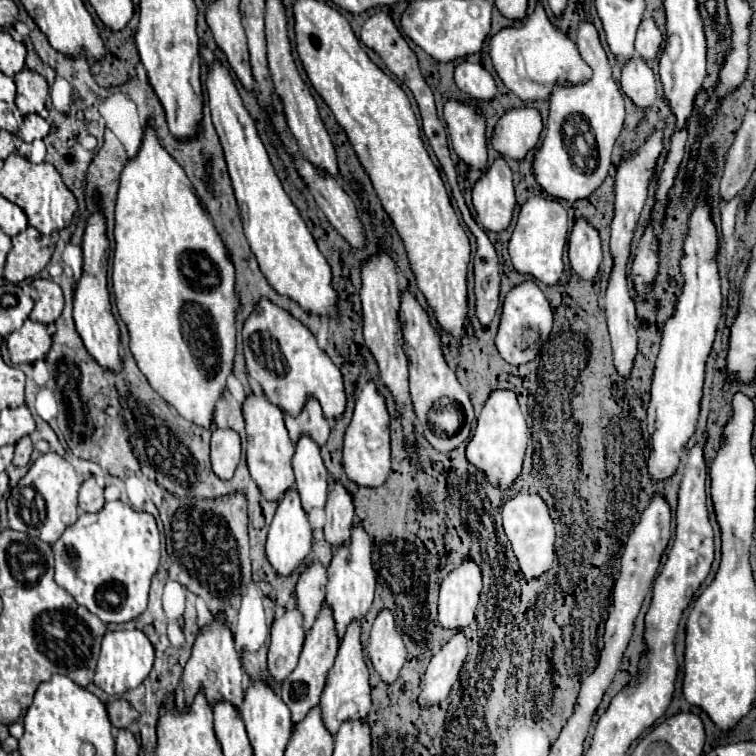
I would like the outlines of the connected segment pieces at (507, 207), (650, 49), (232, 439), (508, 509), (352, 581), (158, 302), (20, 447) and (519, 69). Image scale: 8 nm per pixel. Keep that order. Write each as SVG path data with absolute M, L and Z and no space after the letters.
M498 157L472 187L472 203L478 221L488 231L502 231L512 221L514 177L504 157Z
M646 17L642 19L638 33L636 33L636 53L642 55L642 59L646 59L648 63L652 63L652 59L656 57L660 43L662 43L662 33L656 27L654 21L646 21Z
M216 427L210 441L212 469L220 479L230 479L240 461L240 437L232 429Z
M536 493L514 495L502 505L502 521L504 521L504 531L512 543L512 549L520 563L522 573L526 577L540 577L544 571L548 571L556 559L556 553L554 553L556 525L550 517L550 511L544 499Z
M352 525L350 531L350 543L344 543L342 547L334 549L334 557L328 567L328 585L326 585L326 603L332 607L334 619L336 619L336 631L342 639L348 623L352 619L362 619L364 613L370 609L370 603L374 599L374 587L376 587L376 573L372 569L370 561L372 543L366 531L360 525Z
M152 119L144 127L136 157L126 163L120 177L114 239L112 293L120 319L128 327L130 351L154 391L184 419L208 429L212 425L214 405L226 389L226 377L232 373L236 351L238 299L234 293L234 265L184 169L160 145Z
M22 437L16 443L16 451L14 451L14 465L28 465L32 455L32 441L30 437Z
M540 1L518 25L504 27L490 37L490 57L502 83L522 101L548 99L556 85L586 83L592 75L592 69L580 57L576 43L568 37L568 33L554 27Z

